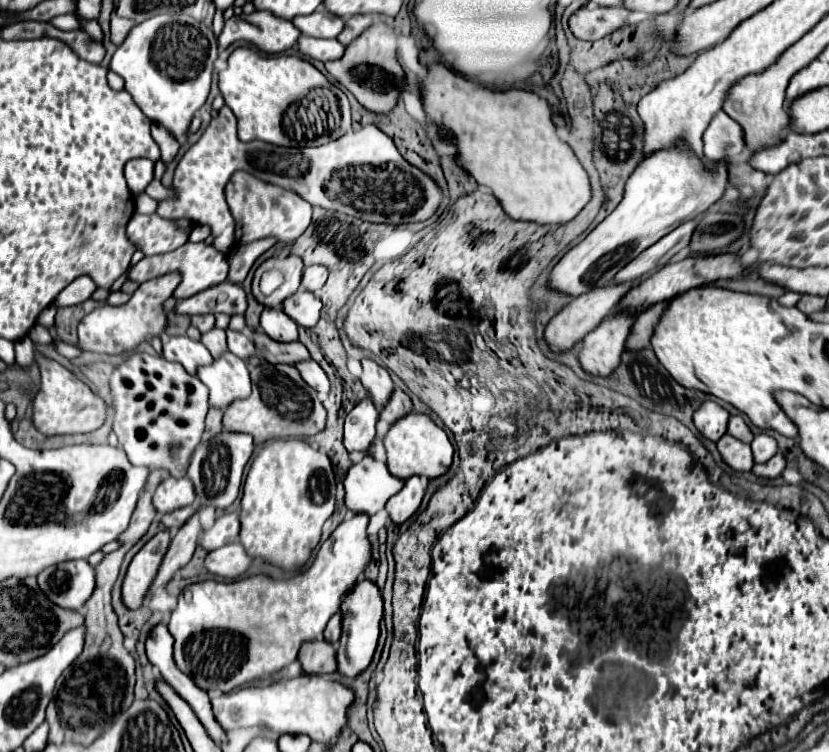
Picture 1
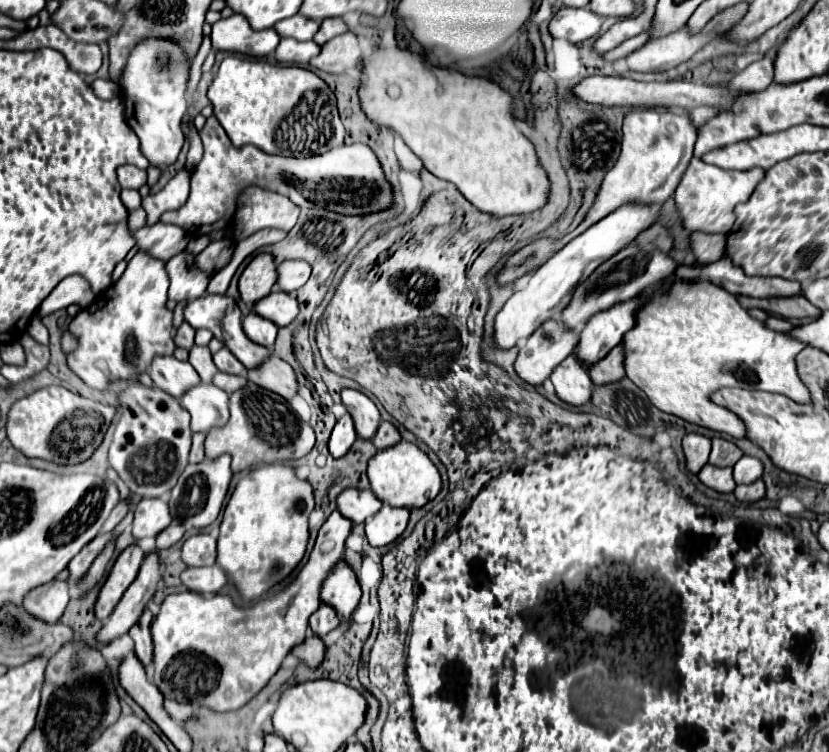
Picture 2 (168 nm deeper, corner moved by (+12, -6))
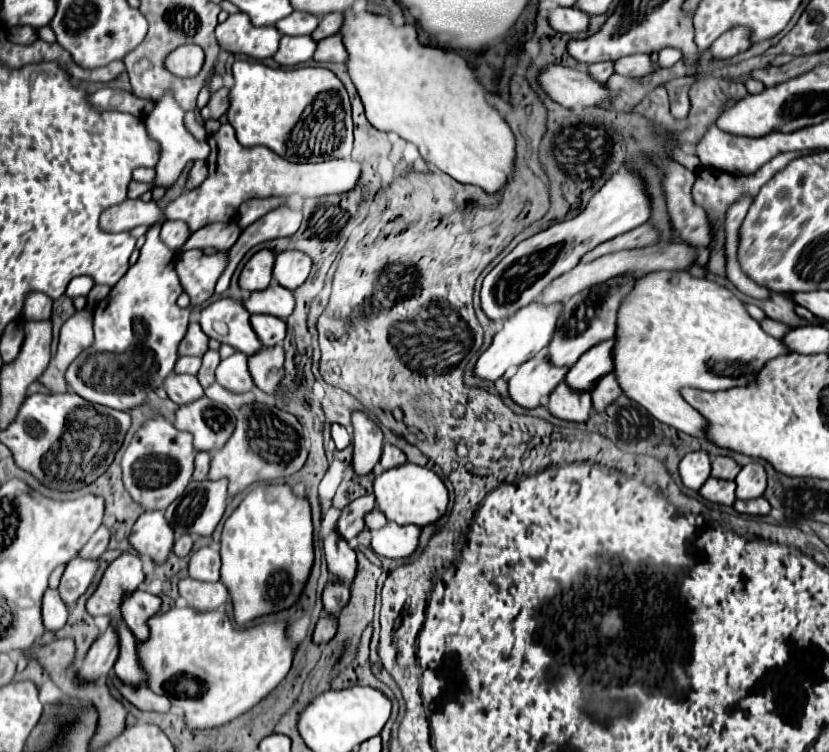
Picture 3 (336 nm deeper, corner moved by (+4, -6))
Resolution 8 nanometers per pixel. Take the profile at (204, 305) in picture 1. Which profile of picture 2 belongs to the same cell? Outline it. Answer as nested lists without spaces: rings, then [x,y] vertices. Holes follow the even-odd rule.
[[[206,293],[194,301],[188,301],[186,307],[184,307],[184,321],[188,321],[194,329],[210,329],[214,333],[216,339],[220,339],[240,361],[244,367],[248,369],[254,369],[254,367],[260,367],[272,351],[268,351],[266,347],[262,345],[256,345],[254,341],[250,341],[246,337],[246,333],[242,331],[242,319],[240,319],[240,309],[236,305],[236,301],[228,295],[212,295],[212,293]]]

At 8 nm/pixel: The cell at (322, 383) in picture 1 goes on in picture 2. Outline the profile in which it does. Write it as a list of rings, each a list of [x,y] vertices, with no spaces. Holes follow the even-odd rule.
[[[270,355],[270,359],[266,359],[258,369],[248,371],[248,379],[286,399],[298,395],[298,377],[292,365],[282,361],[278,355]]]

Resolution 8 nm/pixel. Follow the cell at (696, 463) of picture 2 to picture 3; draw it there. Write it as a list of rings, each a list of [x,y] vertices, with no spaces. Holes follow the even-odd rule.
[[[694,451],[688,453],[682,461],[680,461],[680,479],[684,483],[684,487],[698,491],[704,481],[710,477],[710,459],[704,451]]]

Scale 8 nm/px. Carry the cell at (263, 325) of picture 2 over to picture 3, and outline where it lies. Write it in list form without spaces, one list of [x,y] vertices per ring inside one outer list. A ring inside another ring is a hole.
[[[252,315],[250,323],[252,323],[258,339],[266,347],[278,345],[286,337],[286,323],[274,315]]]

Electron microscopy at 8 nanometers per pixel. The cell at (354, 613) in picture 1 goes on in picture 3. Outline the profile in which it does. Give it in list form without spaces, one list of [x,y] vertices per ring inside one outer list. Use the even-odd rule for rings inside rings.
[[[332,529],[324,539],[324,555],[330,575],[350,585],[356,575],[356,553],[348,547],[336,529]]]

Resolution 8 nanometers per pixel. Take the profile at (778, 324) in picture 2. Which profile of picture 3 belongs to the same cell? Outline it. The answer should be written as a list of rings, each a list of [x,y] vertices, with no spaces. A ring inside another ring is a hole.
[[[768,317],[764,318],[760,325],[768,335],[778,337],[778,339],[782,339],[782,337],[784,337],[784,333],[790,329],[790,327],[786,327],[784,323],[778,323],[778,321],[774,321],[774,319]]]

